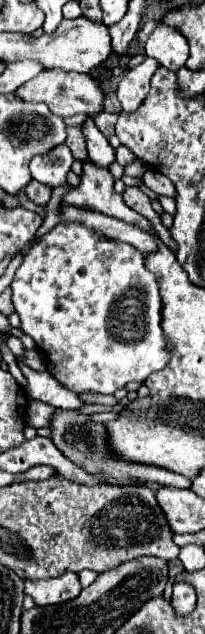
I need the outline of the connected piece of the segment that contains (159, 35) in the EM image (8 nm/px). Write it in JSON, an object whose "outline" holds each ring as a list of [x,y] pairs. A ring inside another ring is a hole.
{"outline":[[[157,21],[155,31],[149,35],[145,43],[145,53],[147,57],[153,57],[159,61],[159,65],[177,71],[179,67],[185,65],[189,57],[189,45],[175,27],[167,27],[167,23]]]}

